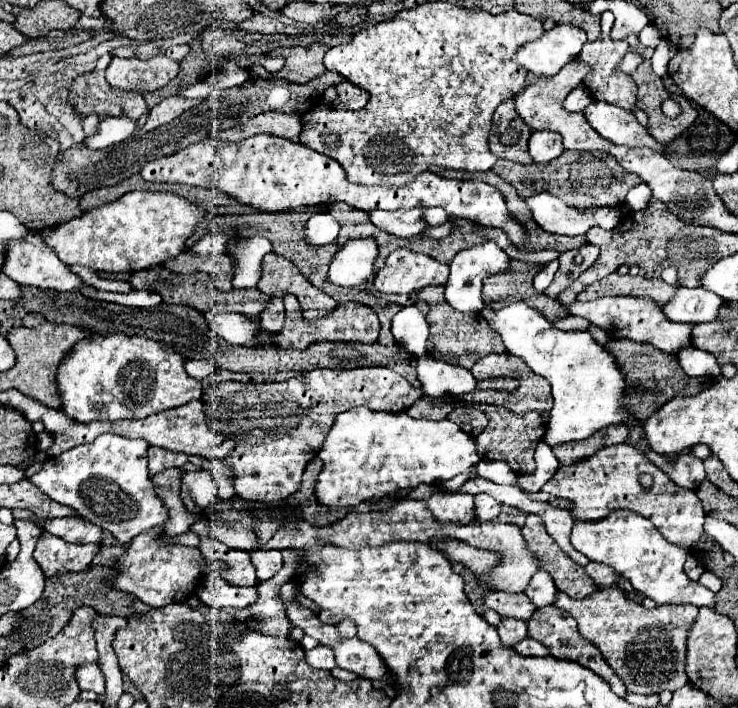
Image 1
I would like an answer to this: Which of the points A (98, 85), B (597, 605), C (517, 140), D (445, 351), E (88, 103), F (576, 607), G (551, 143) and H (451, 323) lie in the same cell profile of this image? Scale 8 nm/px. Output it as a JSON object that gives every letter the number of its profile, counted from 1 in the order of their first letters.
{"A":1,"B":2,"C":3,"D":4,"E":1,"F":2,"G":5,"H":4}

